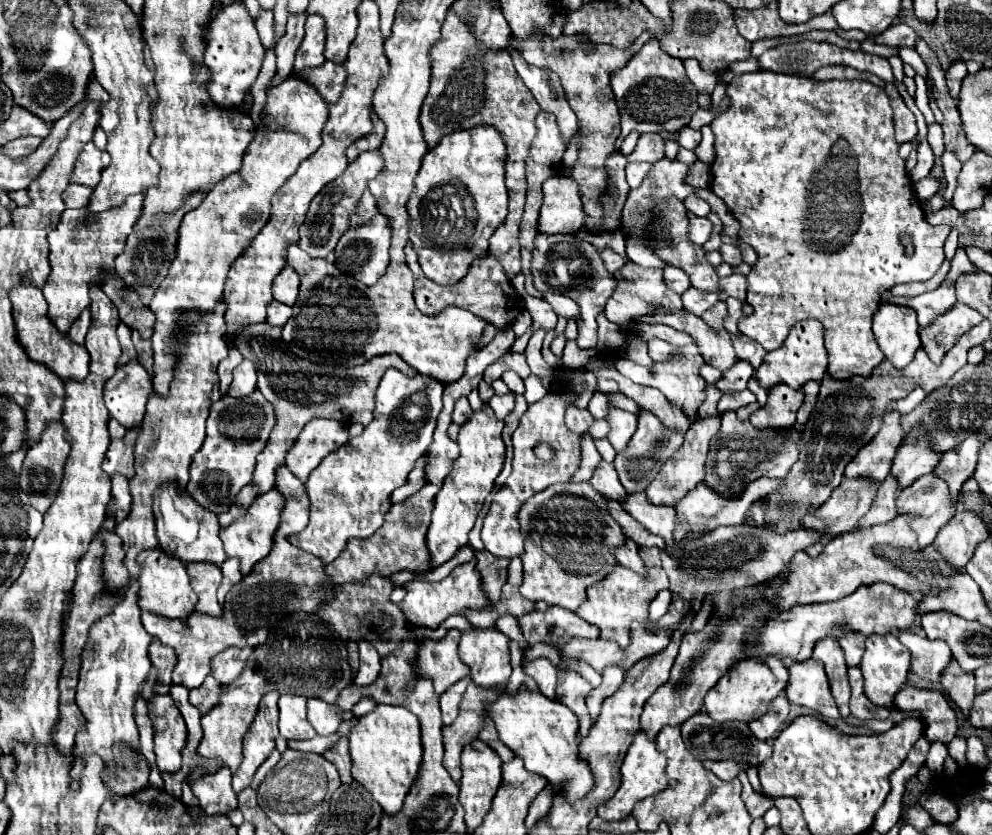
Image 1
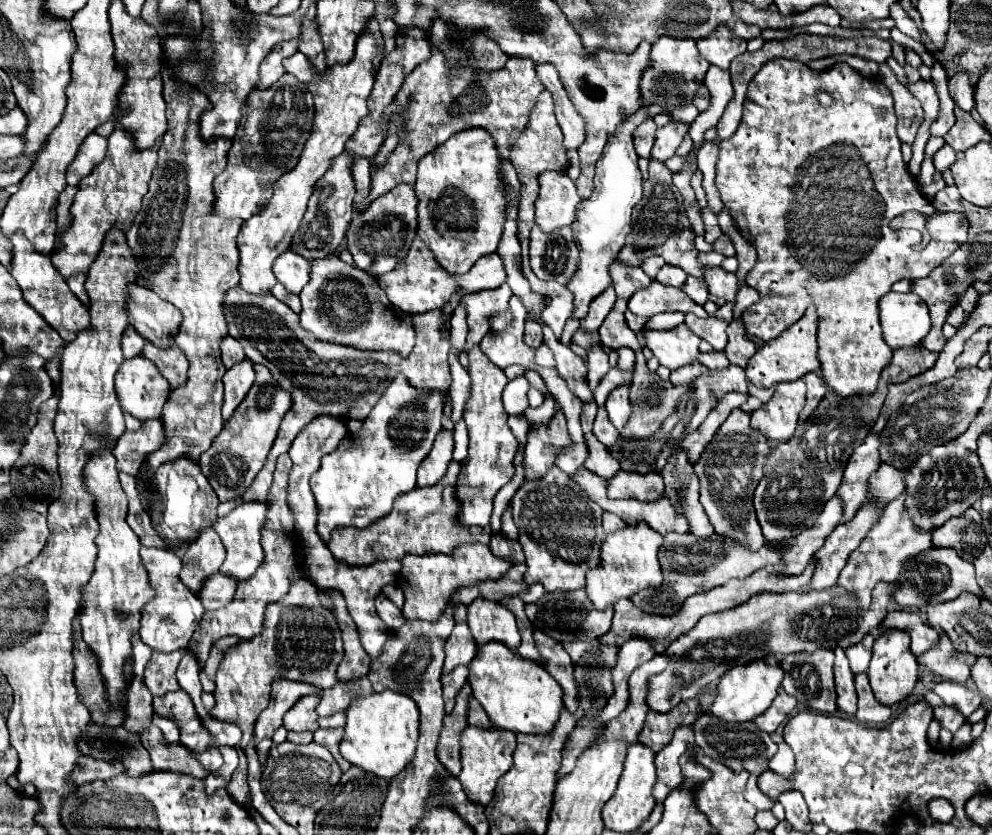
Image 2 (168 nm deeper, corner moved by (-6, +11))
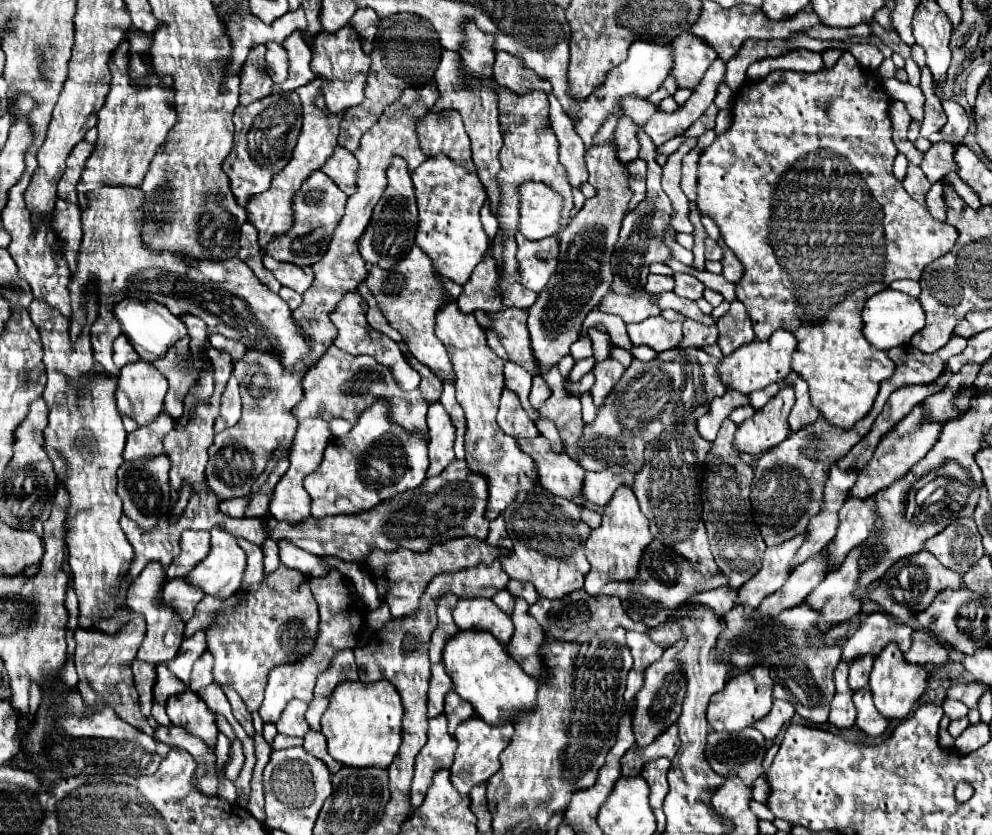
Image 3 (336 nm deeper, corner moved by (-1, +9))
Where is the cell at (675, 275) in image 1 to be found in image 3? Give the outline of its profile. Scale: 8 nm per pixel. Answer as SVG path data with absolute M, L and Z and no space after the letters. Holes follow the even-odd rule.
M649 275L645 291L647 293L663 293L663 291L671 291L675 287L673 277L663 277L663 275Z

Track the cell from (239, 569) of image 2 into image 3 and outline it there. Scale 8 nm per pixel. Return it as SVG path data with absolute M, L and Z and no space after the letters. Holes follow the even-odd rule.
M215 525L211 529L211 541L213 547L209 551L209 557L201 561L193 573L189 573L187 581L201 587L207 595L227 599L241 585L247 567L247 555L239 547L237 537L221 525Z

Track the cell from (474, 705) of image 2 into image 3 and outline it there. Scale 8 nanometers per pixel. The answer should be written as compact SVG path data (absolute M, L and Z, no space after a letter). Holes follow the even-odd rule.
M455 691L445 695L445 713L449 719L449 733L455 733L457 725L469 721L475 715L473 707L465 699L461 699Z

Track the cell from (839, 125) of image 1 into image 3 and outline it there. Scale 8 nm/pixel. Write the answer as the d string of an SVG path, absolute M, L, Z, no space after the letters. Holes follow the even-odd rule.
M845 51L833 67L817 71L817 73L771 71L767 77L763 77L759 81L745 81L737 89L735 99L733 99L733 109L731 109L733 125L729 127L727 133L719 135L711 143L711 147L707 147L701 153L701 159L699 159L697 209L703 215L715 217L713 221L719 225L721 237L725 239L727 247L737 255L737 259L745 267L743 279L737 283L737 299L745 305L745 309L751 317L755 337L757 339L769 339L775 329L789 329L791 333L795 333L799 345L797 345L797 351L793 355L793 369L809 383L811 403L821 411L821 415L831 425L845 427L845 429L853 427L859 419L863 419L869 413L869 409L875 401L875 395L879 391L879 383L883 379L889 379L893 375L893 369L895 369L895 363L889 359L889 355L885 351L879 351L877 347L873 347L863 335L861 309L863 309L865 301L871 295L889 287L889 283L895 279L915 279L917 281L921 277L923 269L931 261L947 255L957 241L957 229L953 225L949 225L947 221L933 219L931 213L903 189L901 181L895 179L891 167L893 167L893 159L897 155L897 149L895 149L891 137L887 135L887 133L891 133L891 121L889 121L891 99L889 99L883 83L875 83L875 81L881 81L881 79L867 73L849 51ZM879 139L889 141L887 151L877 145Z

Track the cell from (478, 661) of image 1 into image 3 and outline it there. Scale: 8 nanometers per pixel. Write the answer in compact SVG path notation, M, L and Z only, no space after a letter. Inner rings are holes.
M459 599L453 609L453 619L459 629L489 631L501 645L507 645L513 635L513 621L491 599Z

